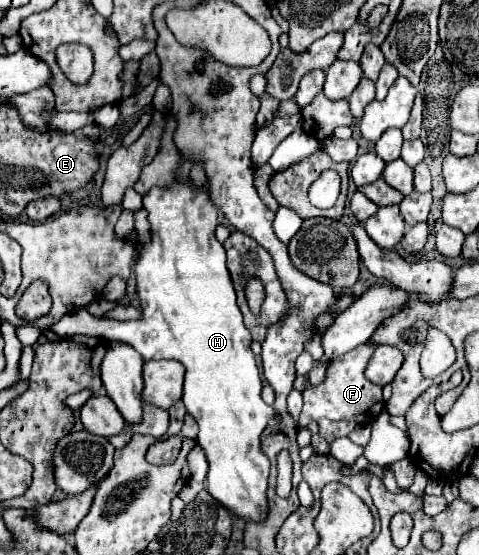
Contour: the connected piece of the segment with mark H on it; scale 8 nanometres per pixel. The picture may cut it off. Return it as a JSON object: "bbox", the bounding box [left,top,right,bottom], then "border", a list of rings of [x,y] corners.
{"bbox":[17,181,275,521],"border":[[[175,181],[175,185],[169,185],[167,189],[151,189],[151,193],[145,193],[143,197],[143,207],[147,209],[147,221],[149,221],[149,227],[151,227],[151,241],[141,245],[139,247],[139,257],[135,261],[135,279],[137,279],[137,297],[139,297],[139,305],[141,305],[141,317],[137,321],[111,321],[111,319],[99,319],[99,317],[93,317],[87,309],[77,309],[75,313],[67,313],[61,317],[61,321],[57,321],[55,325],[47,327],[47,329],[39,329],[37,325],[25,325],[25,327],[19,327],[17,329],[17,337],[23,345],[35,345],[43,335],[45,331],[51,331],[55,333],[59,339],[61,337],[73,337],[75,333],[91,333],[91,337],[103,337],[107,341],[127,341],[131,347],[135,347],[145,361],[149,359],[175,359],[179,363],[183,363],[185,367],[185,389],[183,389],[183,403],[187,407],[187,411],[197,419],[199,423],[199,435],[197,435],[197,443],[199,447],[205,451],[207,455],[207,461],[209,461],[209,473],[207,473],[207,491],[219,501],[223,503],[233,515],[241,517],[241,519],[247,519],[247,521],[261,521],[267,517],[267,497],[265,497],[265,491],[267,491],[267,477],[269,477],[269,459],[259,451],[259,435],[261,431],[269,425],[271,417],[275,417],[275,407],[267,405],[263,399],[261,399],[261,377],[259,377],[259,369],[255,365],[255,355],[251,351],[251,335],[247,331],[247,327],[243,325],[243,317],[241,317],[241,311],[235,303],[235,291],[233,291],[233,283],[231,283],[231,275],[227,271],[227,265],[225,265],[225,249],[223,245],[215,239],[215,227],[217,227],[217,207],[215,203],[211,201],[211,195],[209,195],[209,185],[205,187],[195,187],[189,183],[179,183]]]}

